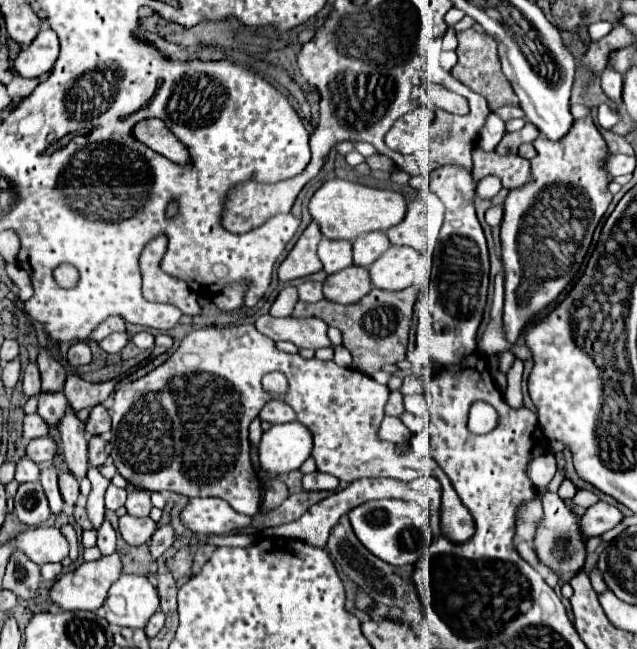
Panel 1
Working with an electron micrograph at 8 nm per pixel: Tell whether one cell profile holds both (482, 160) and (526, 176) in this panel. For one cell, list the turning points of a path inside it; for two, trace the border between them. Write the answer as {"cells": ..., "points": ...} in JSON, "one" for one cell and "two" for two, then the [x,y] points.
{"cells":"one","points":[[502,173],[508,183]]}

